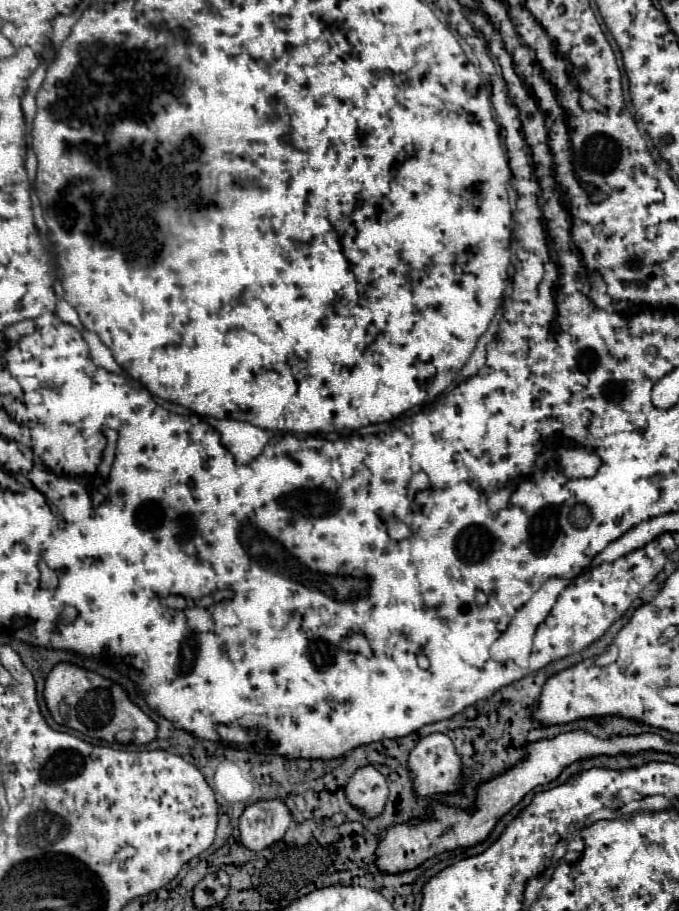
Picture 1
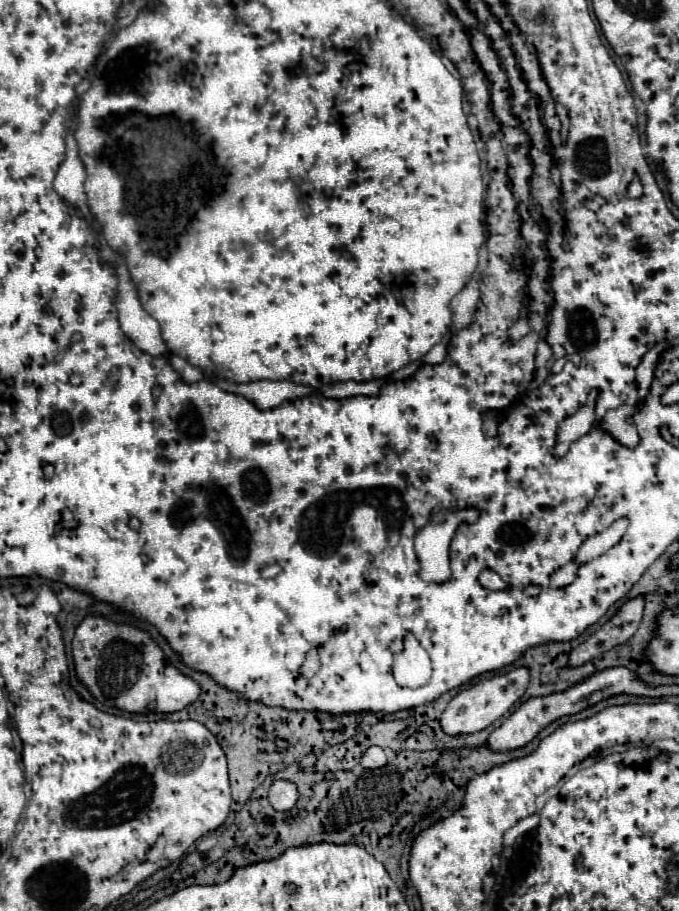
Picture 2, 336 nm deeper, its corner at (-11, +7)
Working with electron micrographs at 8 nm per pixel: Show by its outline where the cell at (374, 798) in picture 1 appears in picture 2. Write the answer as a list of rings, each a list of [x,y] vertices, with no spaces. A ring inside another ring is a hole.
[[[369,747],[361,757],[361,765],[365,769],[379,769],[381,765],[387,765],[387,755],[381,747]]]

